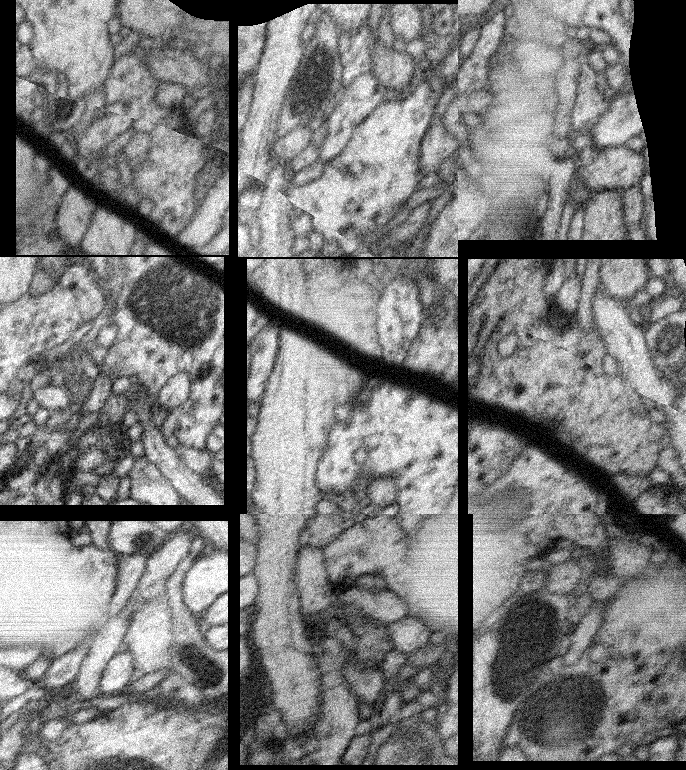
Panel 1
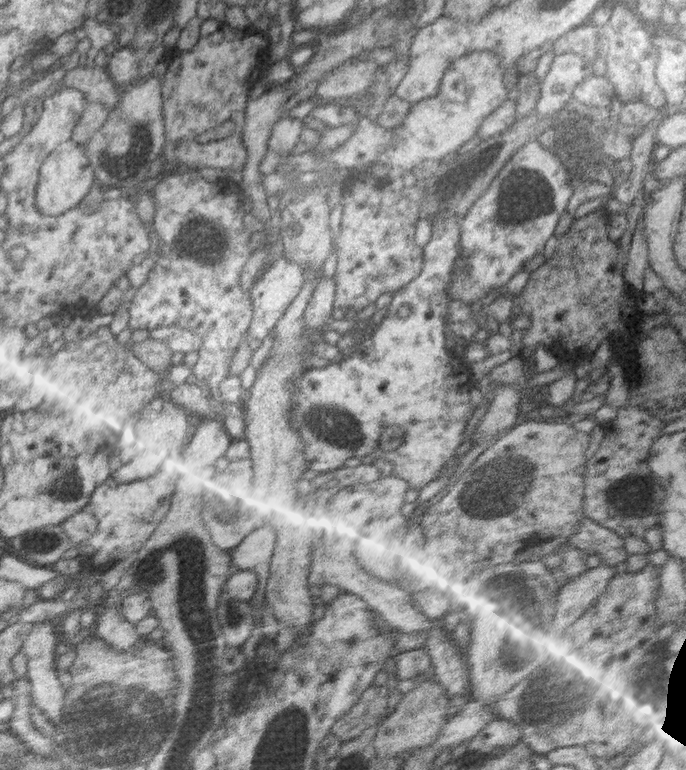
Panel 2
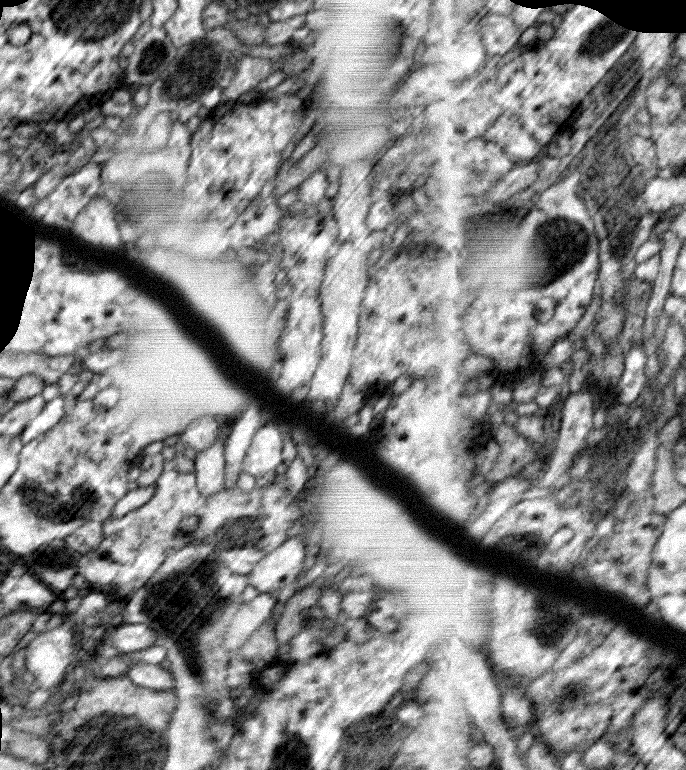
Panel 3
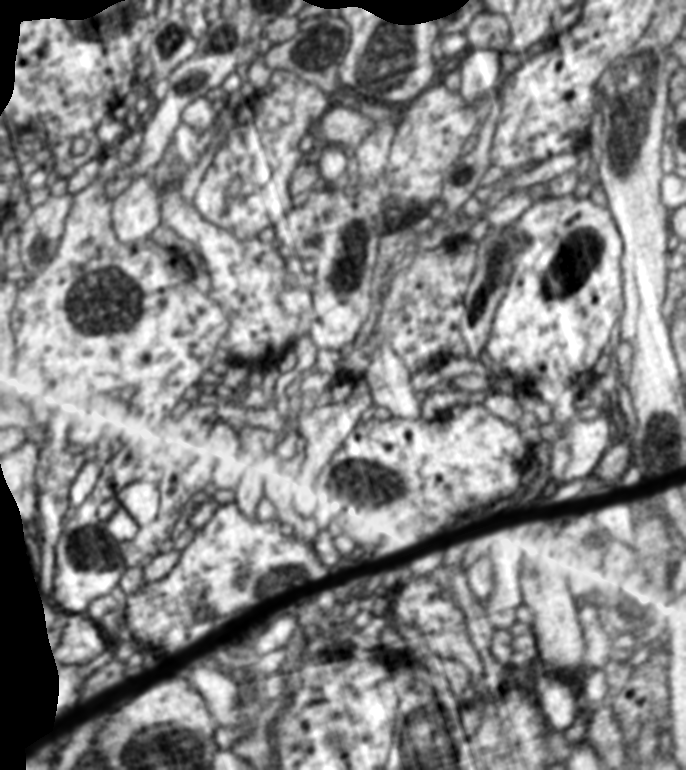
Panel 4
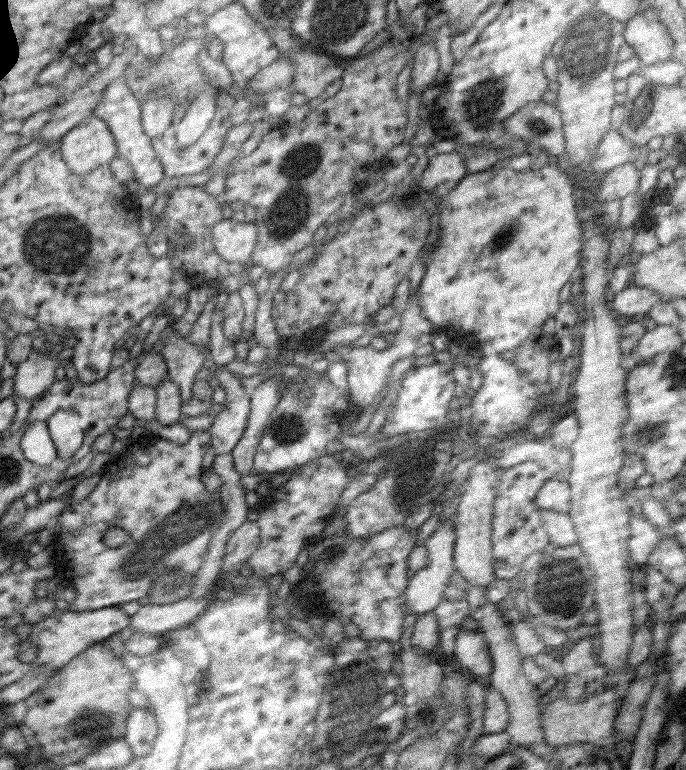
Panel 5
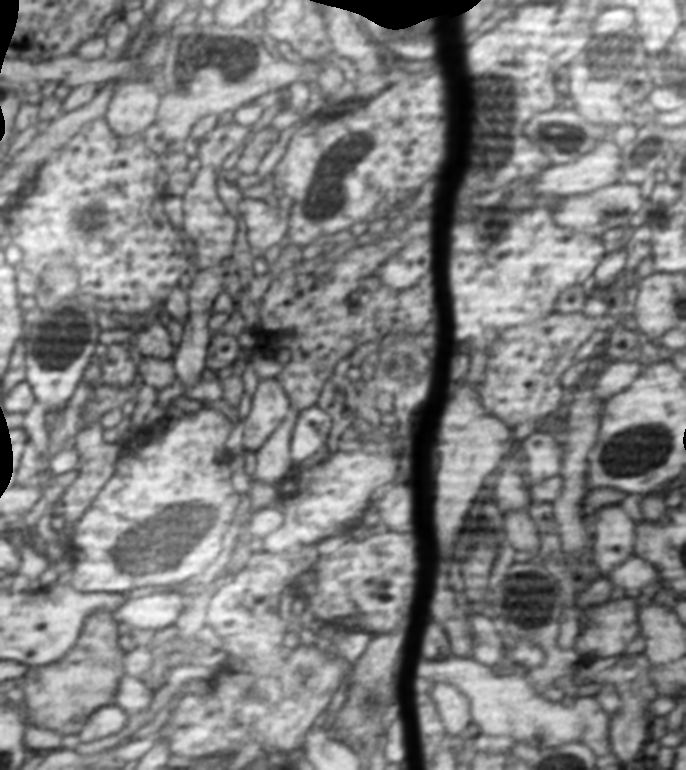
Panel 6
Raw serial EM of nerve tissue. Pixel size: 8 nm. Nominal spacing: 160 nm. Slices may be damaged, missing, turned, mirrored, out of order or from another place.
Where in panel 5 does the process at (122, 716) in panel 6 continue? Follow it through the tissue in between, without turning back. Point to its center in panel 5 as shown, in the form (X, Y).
(113, 756)

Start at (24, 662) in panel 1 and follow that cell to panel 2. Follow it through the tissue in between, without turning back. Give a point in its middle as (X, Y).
(13, 570)

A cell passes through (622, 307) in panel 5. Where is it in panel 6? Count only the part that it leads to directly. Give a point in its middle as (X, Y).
(521, 384)

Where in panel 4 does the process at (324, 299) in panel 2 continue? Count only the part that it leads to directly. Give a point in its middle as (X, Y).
(325, 428)

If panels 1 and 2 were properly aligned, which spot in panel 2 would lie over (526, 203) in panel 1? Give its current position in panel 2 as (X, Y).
(618, 185)

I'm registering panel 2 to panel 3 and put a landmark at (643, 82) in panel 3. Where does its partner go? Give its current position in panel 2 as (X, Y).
(602, 32)

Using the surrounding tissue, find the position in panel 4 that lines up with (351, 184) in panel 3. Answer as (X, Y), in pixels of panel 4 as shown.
(376, 175)

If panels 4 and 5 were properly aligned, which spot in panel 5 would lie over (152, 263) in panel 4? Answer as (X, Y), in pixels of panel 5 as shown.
(100, 205)

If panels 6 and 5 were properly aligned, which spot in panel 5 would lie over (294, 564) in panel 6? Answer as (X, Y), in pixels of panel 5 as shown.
(270, 572)

